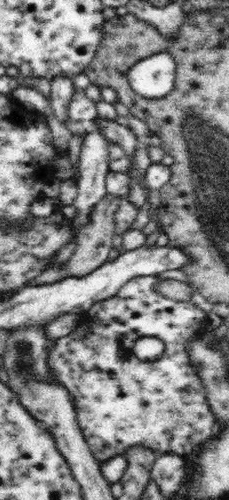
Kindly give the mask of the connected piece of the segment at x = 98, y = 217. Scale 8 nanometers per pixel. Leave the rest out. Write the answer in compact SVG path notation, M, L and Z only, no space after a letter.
M107 193L104 198L101 198L98 205L96 205L92 213L90 213L88 223L82 225L82 227L78 229L74 239L76 249L74 249L69 259L64 262L64 265L58 265L58 267L48 266L42 273L38 274L38 277L28 281L26 285L44 285L72 276L84 277L84 275L96 271L98 267L102 267L102 265L108 261L108 253L110 253L110 250L114 247L112 239L114 239L114 235L118 234L116 233L116 226L114 226L114 223L115 212L118 210L119 205L120 197L114 197Z

